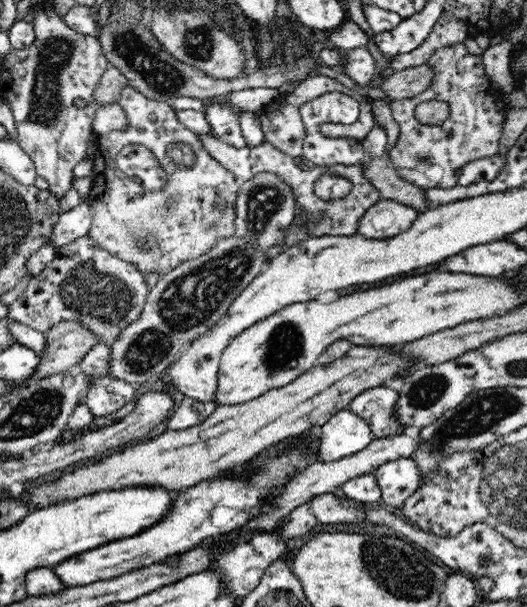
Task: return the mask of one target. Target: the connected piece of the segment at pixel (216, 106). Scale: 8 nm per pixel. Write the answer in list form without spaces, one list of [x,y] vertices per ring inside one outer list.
[[[222,98],[208,99],[204,103],[203,112],[214,135],[223,139],[224,143],[235,148],[246,147],[240,127],[240,113],[228,105]]]

